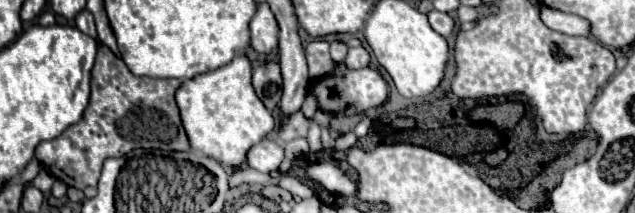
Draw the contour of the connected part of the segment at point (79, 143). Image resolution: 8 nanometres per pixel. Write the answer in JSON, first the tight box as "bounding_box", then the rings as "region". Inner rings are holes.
{"bounding_box":[36,44,188,190],"region":[[[100,44],[96,66],[92,68],[92,94],[90,104],[82,116],[82,120],[68,130],[64,130],[58,138],[40,142],[36,146],[36,158],[40,164],[58,180],[66,182],[68,186],[76,186],[84,190],[86,186],[96,186],[100,178],[100,170],[106,158],[110,156],[124,156],[134,148],[162,148],[162,150],[186,150],[188,138],[182,128],[178,106],[174,100],[176,90],[182,86],[178,78],[138,78],[134,76],[122,58],[118,58],[106,44]]]}

